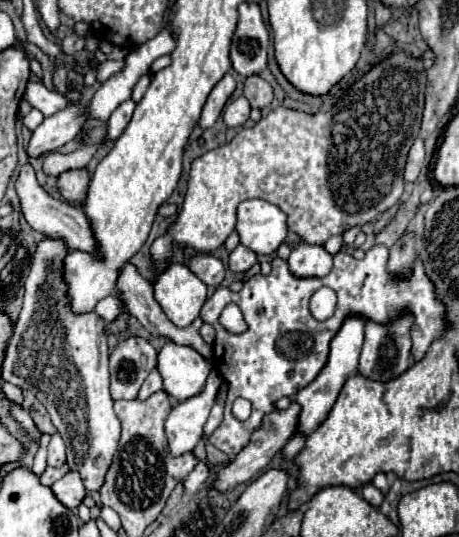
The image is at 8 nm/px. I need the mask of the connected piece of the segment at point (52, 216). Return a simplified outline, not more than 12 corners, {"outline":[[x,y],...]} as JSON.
{"outline":[[31,163],[17,179],[27,223],[41,235],[89,251],[89,219],[53,199]]}

